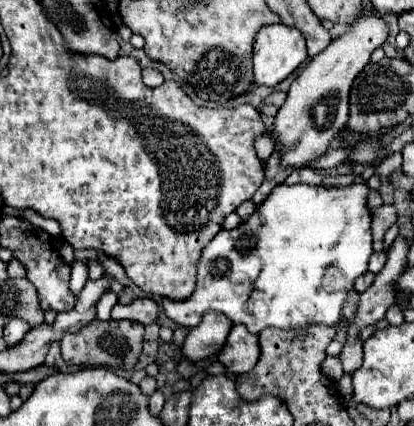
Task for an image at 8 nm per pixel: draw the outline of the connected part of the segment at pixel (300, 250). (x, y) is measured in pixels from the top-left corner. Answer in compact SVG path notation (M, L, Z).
M279 184L265 202L235 230L221 230L201 252L197 284L187 300L163 298L163 312L179 326L193 328L207 310L223 312L233 324L243 324L253 334L273 326L281 330L305 330L309 324L333 326L341 318L343 300L353 290L357 276L367 272L371 246L371 212L367 208L367 184L343 188Z

